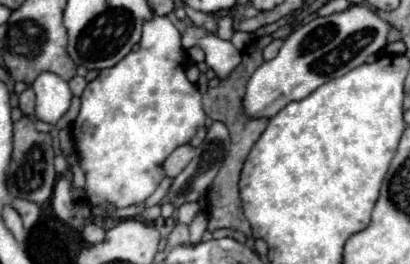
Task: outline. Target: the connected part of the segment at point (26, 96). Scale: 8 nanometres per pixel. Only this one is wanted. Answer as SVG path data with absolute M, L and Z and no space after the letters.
M26 88L22 94L20 94L20 110L26 114L26 116L32 116L34 114L34 92L32 88Z

